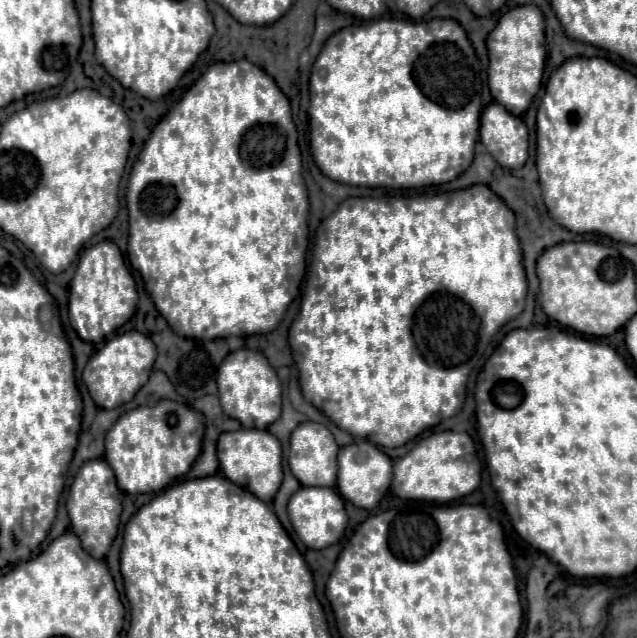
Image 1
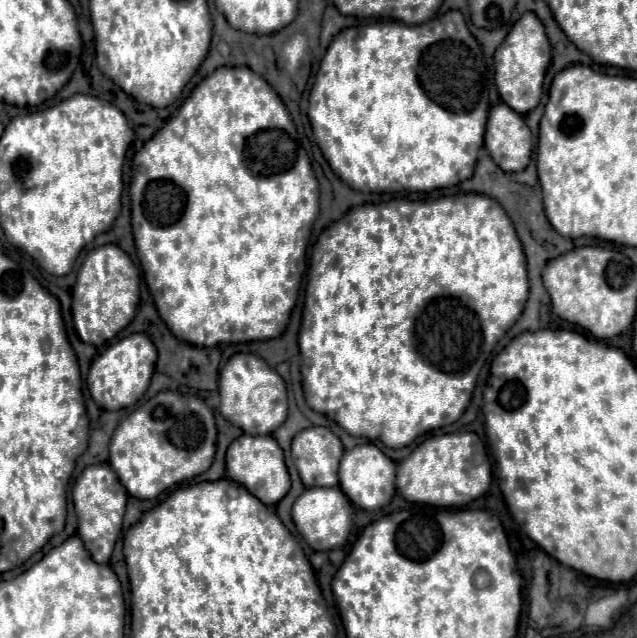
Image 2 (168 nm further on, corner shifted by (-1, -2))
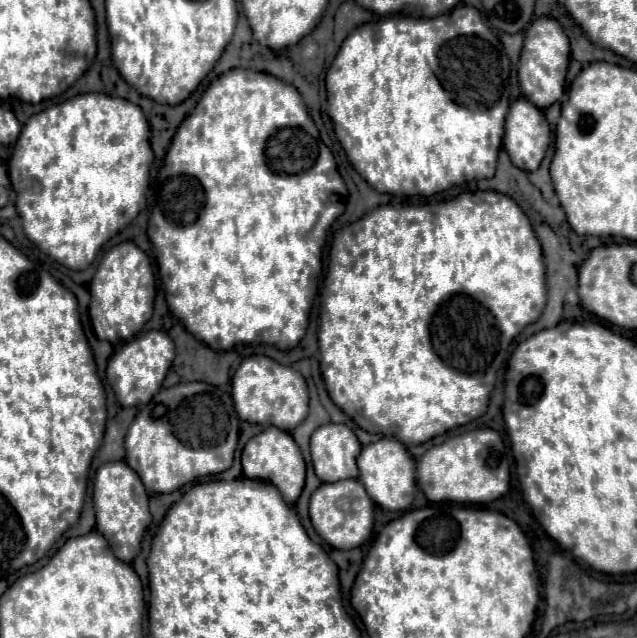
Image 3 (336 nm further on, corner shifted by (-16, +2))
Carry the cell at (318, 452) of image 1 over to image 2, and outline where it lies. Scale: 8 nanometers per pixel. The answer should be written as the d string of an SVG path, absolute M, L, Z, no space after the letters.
M311 426L301 430L293 438L291 456L307 488L339 484L339 462L343 456L343 444L329 428Z

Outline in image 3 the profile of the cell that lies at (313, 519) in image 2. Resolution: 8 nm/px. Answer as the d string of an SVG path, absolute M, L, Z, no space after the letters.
M350 478L334 484L322 484L310 498L310 520L324 542L338 550L352 550L362 546L372 534L374 504L360 480Z

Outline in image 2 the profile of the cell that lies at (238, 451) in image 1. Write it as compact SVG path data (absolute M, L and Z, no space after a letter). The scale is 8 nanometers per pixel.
M247 434L239 436L227 448L225 464L227 464L227 478L249 488L249 492L253 492L253 496L257 496L267 506L275 506L291 486L289 472L283 460L283 450L279 448L273 436L247 436Z

